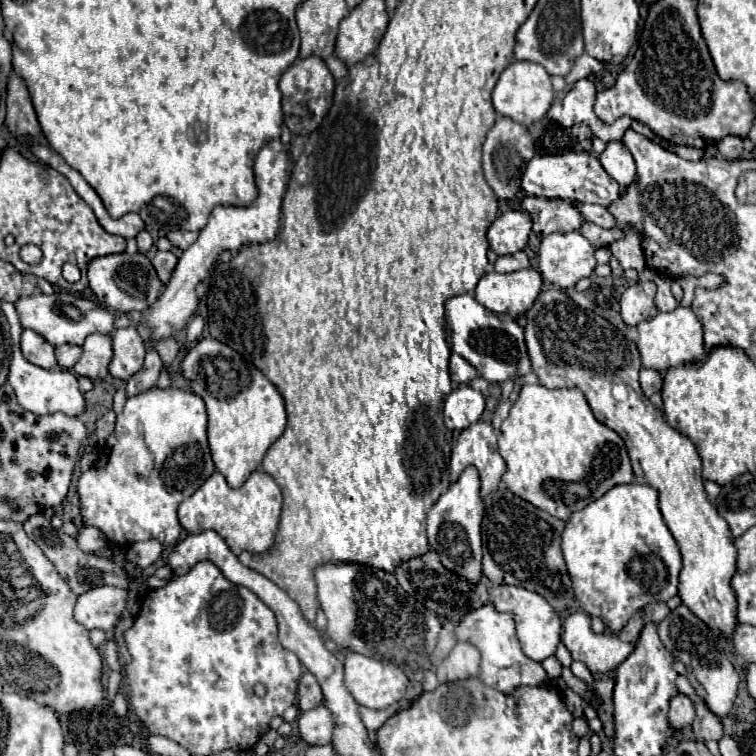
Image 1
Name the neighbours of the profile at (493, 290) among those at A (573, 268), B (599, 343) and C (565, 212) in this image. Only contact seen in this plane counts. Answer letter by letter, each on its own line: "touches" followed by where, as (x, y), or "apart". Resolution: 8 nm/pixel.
A: touches (540, 273)
B: touches (534, 301)
C: apart

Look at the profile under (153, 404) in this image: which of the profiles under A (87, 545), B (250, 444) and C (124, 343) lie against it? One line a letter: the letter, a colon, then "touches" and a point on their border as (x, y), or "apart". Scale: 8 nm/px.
A: touches (98, 529)
B: touches (206, 427)
C: apart

